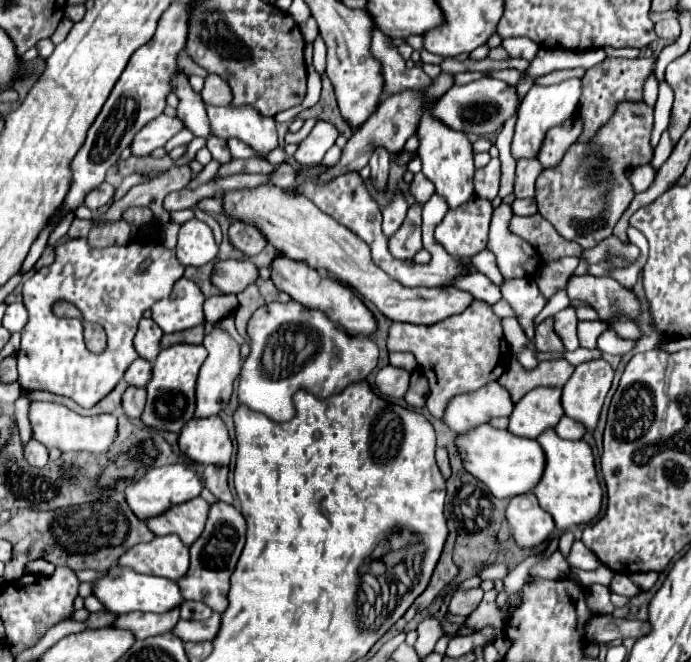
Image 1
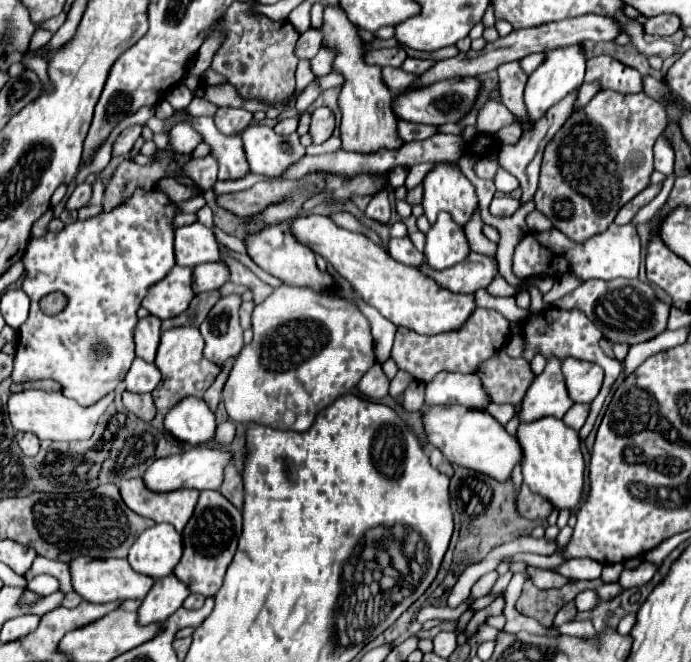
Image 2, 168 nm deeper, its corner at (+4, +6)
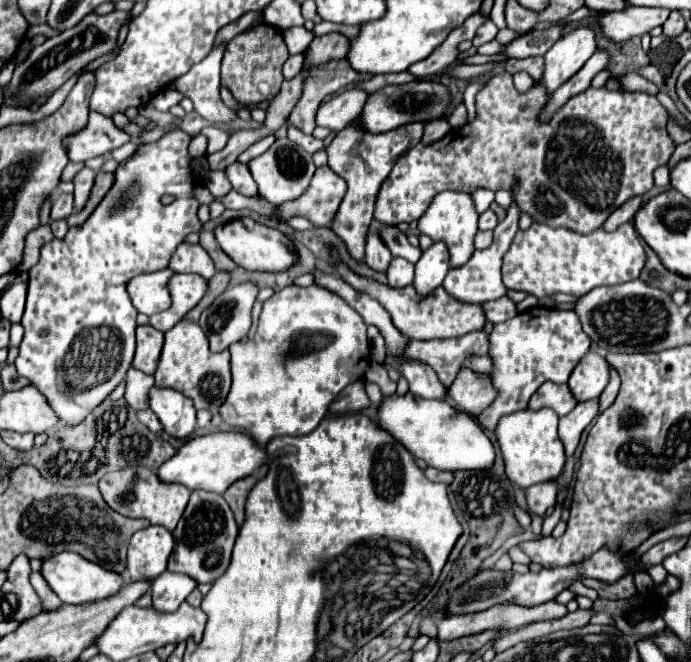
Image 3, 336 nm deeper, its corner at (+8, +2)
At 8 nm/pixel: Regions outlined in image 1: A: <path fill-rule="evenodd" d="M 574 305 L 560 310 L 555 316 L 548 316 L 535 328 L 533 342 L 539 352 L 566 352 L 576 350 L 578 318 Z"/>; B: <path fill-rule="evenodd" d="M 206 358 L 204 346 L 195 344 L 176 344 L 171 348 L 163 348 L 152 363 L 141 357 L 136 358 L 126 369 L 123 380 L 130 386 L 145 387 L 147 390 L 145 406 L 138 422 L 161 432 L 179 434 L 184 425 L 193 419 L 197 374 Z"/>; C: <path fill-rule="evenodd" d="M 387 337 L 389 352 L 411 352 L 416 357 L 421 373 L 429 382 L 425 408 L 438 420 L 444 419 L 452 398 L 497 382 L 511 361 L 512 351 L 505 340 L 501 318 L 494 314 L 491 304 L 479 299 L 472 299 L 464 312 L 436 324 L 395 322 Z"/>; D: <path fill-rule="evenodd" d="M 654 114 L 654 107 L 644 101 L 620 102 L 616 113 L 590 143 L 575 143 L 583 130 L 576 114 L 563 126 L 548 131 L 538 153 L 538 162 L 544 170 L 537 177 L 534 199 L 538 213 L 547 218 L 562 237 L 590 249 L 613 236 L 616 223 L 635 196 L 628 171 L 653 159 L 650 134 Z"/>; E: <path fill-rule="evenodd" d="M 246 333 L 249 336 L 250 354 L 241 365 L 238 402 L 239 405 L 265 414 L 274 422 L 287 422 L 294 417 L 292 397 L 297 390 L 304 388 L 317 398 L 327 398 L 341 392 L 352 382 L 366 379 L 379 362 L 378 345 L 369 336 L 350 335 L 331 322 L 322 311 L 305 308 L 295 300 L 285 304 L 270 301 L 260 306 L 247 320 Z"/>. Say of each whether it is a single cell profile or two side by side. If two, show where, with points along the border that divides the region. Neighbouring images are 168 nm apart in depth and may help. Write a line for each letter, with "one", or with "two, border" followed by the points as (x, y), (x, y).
A: two, border (553, 316), (553, 326), (561, 337), (566, 350)
B: two, border (151, 363), (151, 375), (146, 382), (146, 386)
C: one
D: two, border (574, 142), (565, 151), (555, 167), (544, 169)
E: one

